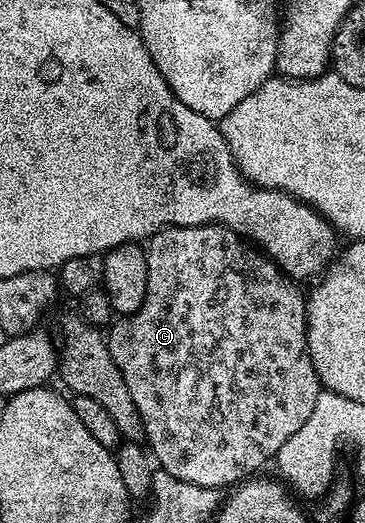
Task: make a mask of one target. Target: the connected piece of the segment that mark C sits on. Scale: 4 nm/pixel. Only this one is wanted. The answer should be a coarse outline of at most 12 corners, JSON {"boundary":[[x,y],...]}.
{"boundary":[[222,224],[151,236],[107,334],[157,466],[235,486],[322,390],[305,294]]}

